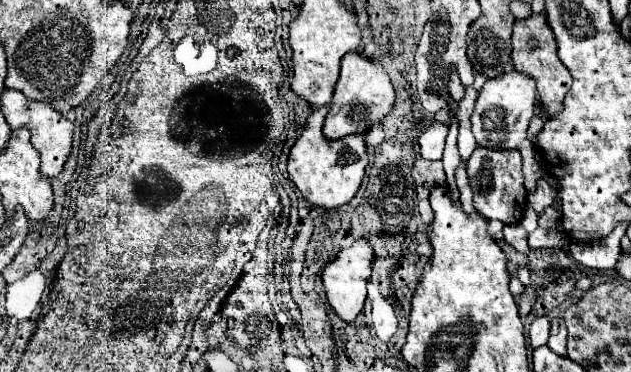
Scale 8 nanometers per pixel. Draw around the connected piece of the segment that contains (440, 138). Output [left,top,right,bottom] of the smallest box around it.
[417,121,449,161]

